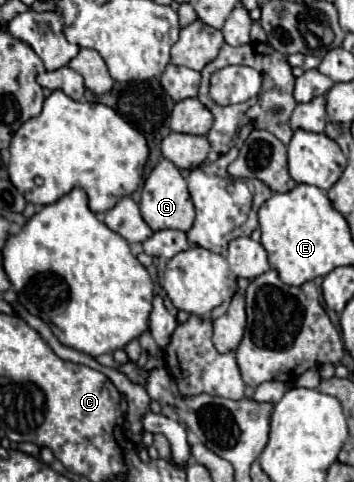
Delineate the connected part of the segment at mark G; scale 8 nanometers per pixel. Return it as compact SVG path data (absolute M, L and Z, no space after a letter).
M160 159L160 163L152 169L150 177L144 183L142 189L142 201L140 201L140 211L144 221L152 231L162 231L162 229L178 229L178 231L188 231L194 223L194 205L186 187L186 179L180 175L178 167L168 161Z

